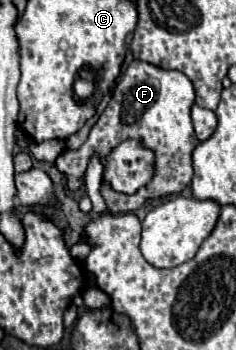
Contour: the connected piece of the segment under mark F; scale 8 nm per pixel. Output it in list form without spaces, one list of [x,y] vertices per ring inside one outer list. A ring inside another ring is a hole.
[[[133,60],[121,80],[117,82],[111,102],[99,116],[99,120],[91,126],[87,142],[77,150],[65,150],[55,160],[55,166],[61,174],[67,176],[67,188],[77,192],[85,184],[85,172],[91,156],[99,156],[103,164],[107,164],[107,156],[125,140],[141,140],[141,144],[155,152],[155,174],[147,186],[137,190],[135,194],[123,194],[111,188],[107,180],[101,180],[101,196],[107,202],[107,210],[111,214],[127,214],[137,212],[151,198],[179,194],[193,178],[191,168],[191,152],[199,144],[193,124],[191,124],[191,106],[195,102],[195,90],[189,78],[177,70],[161,70],[153,64]]]

